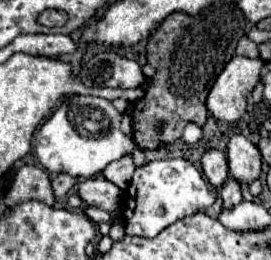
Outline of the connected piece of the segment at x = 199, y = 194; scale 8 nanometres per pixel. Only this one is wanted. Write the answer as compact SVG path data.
M170 159L170 161L150 161L134 171L134 177L124 191L122 219L126 227L126 235L140 237L156 237L168 225L188 215L194 215L210 205L214 205L216 193L212 185L202 179L198 169L186 159Z

